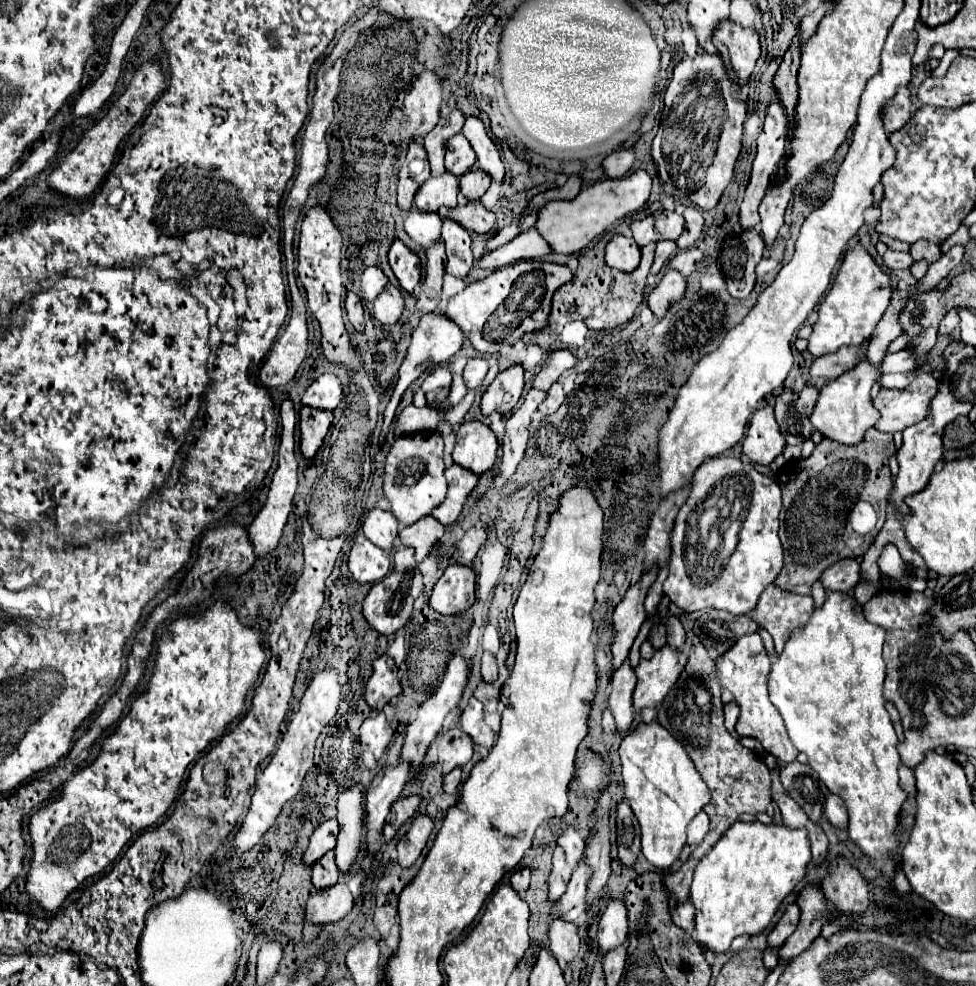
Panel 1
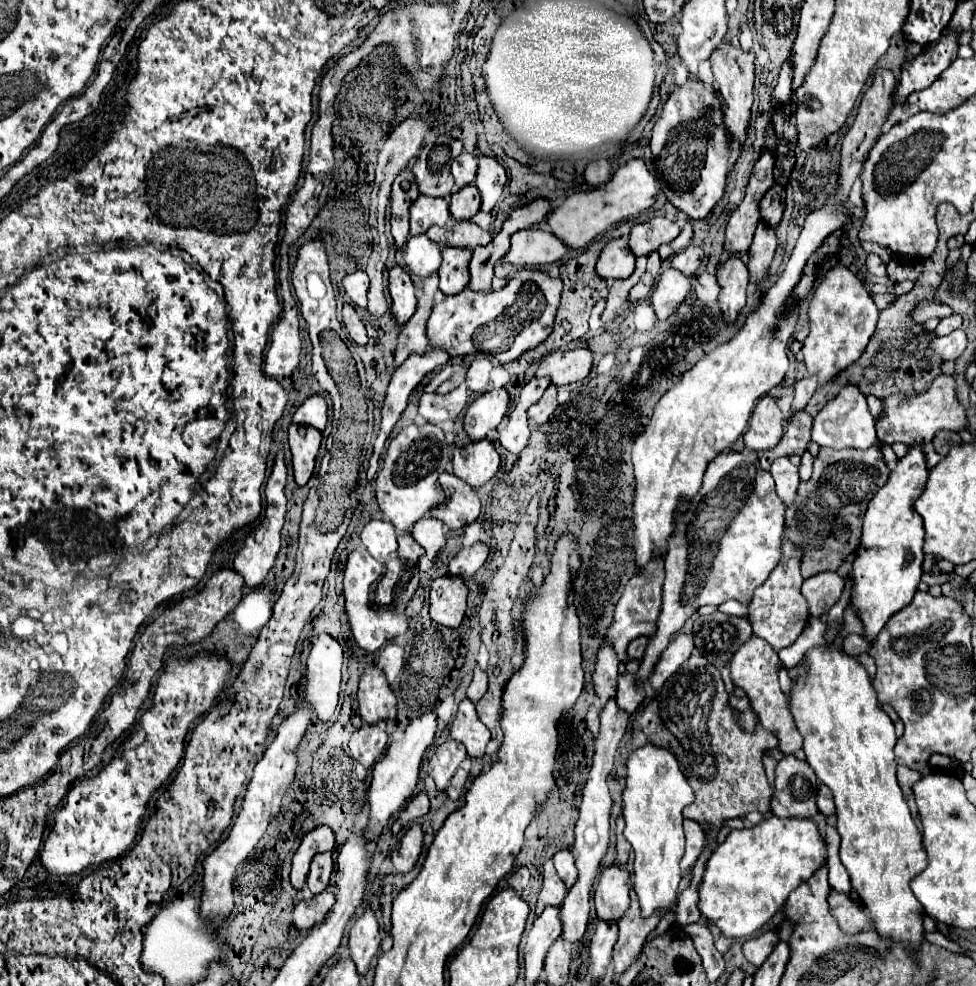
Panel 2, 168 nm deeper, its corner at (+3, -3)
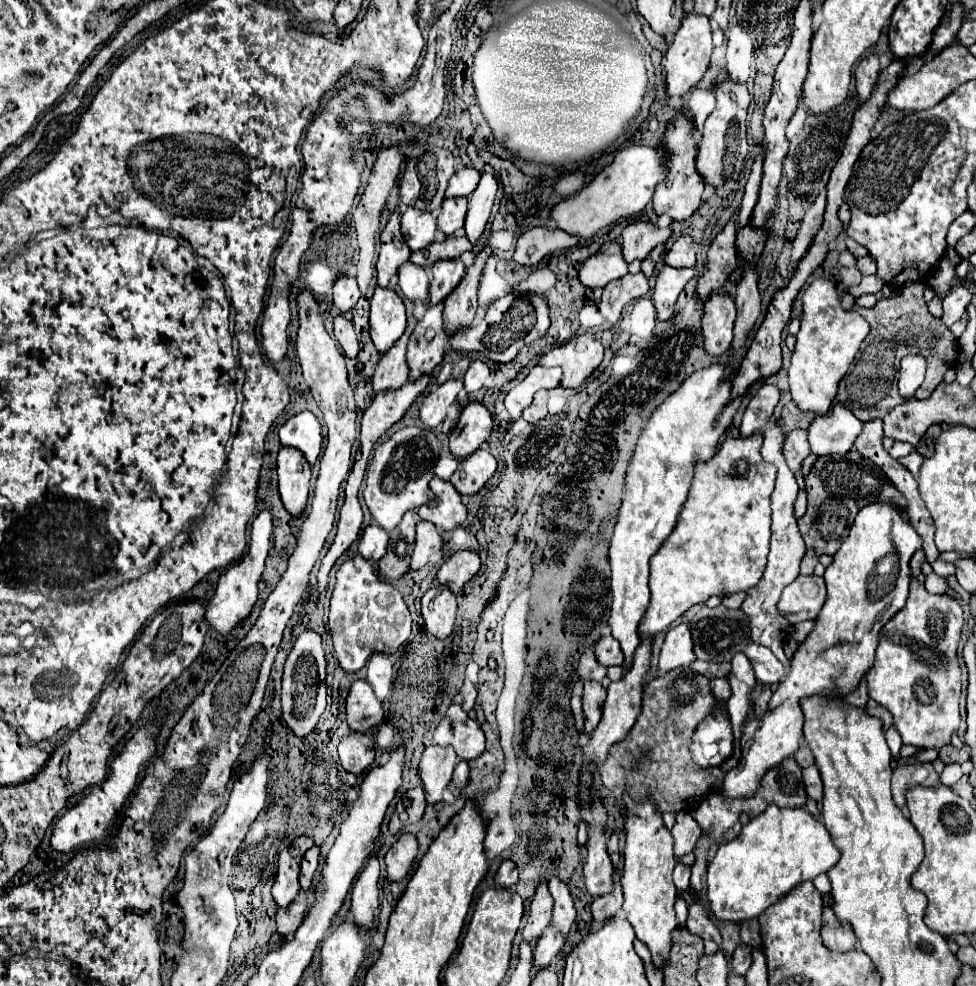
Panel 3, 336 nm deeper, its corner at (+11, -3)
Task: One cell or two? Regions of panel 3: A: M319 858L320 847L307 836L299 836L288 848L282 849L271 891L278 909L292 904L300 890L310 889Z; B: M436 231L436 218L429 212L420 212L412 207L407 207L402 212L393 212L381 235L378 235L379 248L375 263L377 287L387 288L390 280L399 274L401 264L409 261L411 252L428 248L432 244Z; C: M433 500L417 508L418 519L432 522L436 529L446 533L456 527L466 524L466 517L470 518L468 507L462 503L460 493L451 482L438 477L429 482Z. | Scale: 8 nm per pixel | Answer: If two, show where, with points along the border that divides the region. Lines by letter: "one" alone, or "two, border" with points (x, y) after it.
A: two, border (314, 846), (300, 860), (298, 884), (301, 889)
B: two, border (401, 212), (399, 220), (400, 232), (403, 241), (411, 251)
C: one

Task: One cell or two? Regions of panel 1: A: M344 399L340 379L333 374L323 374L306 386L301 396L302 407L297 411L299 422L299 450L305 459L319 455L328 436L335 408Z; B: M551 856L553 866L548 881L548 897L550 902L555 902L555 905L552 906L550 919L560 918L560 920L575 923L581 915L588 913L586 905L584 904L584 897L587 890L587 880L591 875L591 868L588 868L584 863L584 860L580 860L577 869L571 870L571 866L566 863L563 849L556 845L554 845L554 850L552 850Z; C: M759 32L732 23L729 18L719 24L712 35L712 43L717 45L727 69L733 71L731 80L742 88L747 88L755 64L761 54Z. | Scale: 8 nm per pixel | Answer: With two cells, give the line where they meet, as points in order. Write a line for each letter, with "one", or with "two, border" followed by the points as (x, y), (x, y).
A: two, border (302, 406), (320, 408), (331, 412)
B: two, border (574, 870), (571, 873), (566, 888), (556, 899), (556, 902)
C: one

